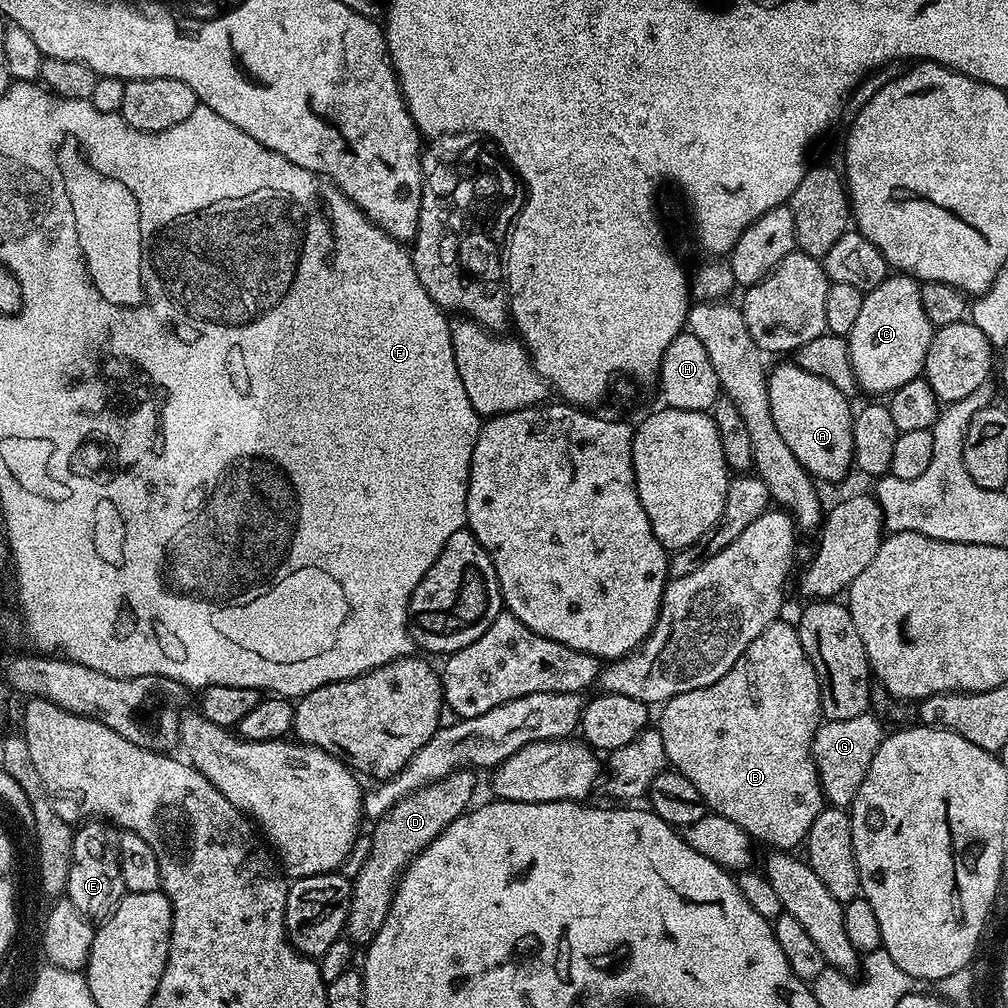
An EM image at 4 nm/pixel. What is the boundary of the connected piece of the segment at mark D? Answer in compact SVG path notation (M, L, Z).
M472 770L451 772L446 778L403 796L389 812L373 823L376 825L372 828L372 841L368 844L369 856L357 870L356 878L351 881L352 896L346 936L353 945L368 945L374 934L382 930L382 922L386 922L396 886L404 869L408 867L409 860L413 860L422 849L430 846L430 842L434 842L434 838L438 838L438 834L442 834L442 830L450 826L450 822L469 811L473 803L472 795L476 792L476 776L477 773Z

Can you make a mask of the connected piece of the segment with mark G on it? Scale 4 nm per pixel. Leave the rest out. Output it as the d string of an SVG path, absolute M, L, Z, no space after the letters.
M871 714L858 718L824 720L821 723L812 743L812 757L816 760L824 799L829 805L843 809L852 805L858 794L858 786L862 786L862 778L866 778L866 770L870 770L870 762L874 762L874 754L878 754L878 746L885 735L885 725Z

